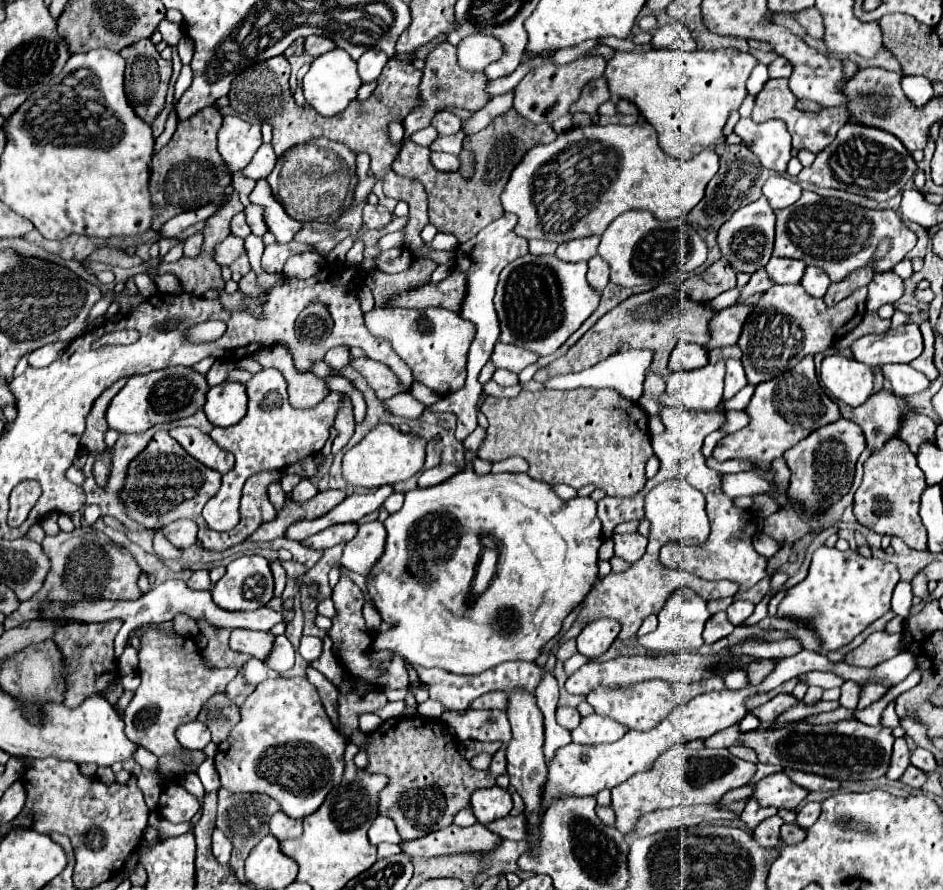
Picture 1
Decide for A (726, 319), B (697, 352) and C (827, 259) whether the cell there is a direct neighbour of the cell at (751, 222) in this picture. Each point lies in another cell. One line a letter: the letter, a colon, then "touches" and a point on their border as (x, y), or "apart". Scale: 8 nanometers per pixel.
A: apart
B: apart
C: touches (773, 233)

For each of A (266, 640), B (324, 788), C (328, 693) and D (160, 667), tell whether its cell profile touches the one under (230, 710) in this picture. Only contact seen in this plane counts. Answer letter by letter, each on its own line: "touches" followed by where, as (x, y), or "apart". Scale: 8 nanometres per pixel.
A: apart
B: touches (233, 727)
C: apart
D: touches (206, 702)

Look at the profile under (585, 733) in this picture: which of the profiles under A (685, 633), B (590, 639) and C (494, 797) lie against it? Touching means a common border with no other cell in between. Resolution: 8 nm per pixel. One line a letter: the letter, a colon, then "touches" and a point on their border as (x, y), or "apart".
A: apart
B: apart
C: apart

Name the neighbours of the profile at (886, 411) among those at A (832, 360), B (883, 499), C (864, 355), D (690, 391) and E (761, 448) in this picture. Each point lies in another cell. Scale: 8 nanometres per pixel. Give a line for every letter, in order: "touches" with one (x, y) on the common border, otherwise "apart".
A: touches (857, 405)
B: touches (884, 443)
C: apart
D: apart
E: touches (839, 409)

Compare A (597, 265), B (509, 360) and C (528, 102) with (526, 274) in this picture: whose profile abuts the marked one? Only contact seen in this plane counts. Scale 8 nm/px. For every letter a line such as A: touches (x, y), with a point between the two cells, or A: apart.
A: touches (588, 280)
B: touches (520, 347)
C: apart

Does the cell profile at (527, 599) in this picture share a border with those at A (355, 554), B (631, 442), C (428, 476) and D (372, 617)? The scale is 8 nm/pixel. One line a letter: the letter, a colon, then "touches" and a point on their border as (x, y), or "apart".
A: touches (382, 550)
B: touches (538, 480)
C: touches (440, 482)
D: touches (376, 609)

